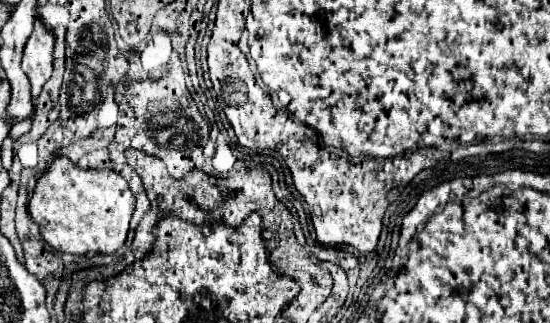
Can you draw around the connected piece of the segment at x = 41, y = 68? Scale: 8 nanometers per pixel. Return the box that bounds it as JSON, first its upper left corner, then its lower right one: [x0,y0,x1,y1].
[22,20,56,98]

